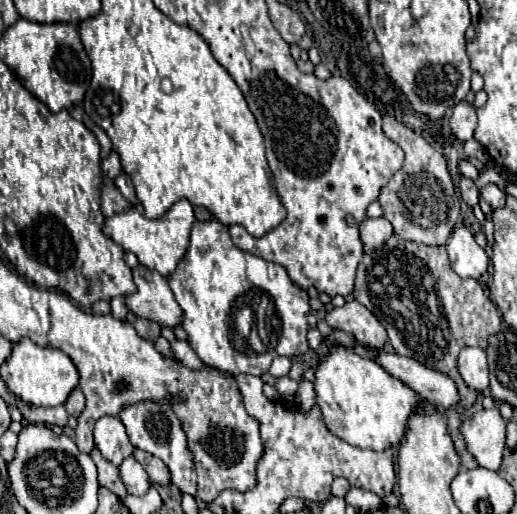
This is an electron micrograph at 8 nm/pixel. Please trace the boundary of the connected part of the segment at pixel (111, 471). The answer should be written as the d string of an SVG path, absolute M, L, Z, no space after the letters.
M96 448L90 452L90 456L92 456L94 464L98 466L98 480L100 480L100 486L106 486L106 488L112 490L116 496L124 498L124 496L126 496L126 488L124 488L124 484L122 484L122 480L120 480L118 468L116 468L114 464L110 464L108 460L104 460L102 454L100 454L100 450L96 450Z

